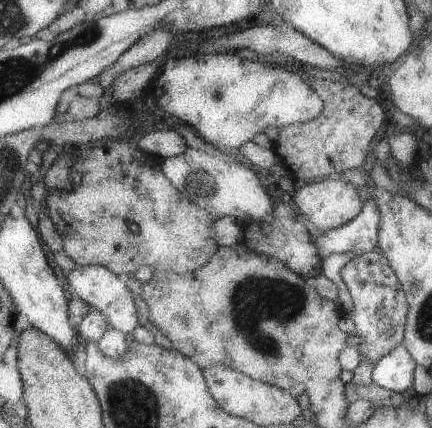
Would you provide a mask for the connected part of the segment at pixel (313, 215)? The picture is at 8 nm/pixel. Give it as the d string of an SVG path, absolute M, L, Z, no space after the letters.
M338 176L323 179L321 182L309 183L297 190L294 201L297 204L301 218L307 218L314 231L311 233L322 233L326 230L335 230L345 226L354 218L359 216L363 210L362 192L359 187L351 186L349 182L341 180Z

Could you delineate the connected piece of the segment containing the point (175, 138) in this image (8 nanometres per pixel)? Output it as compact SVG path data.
M175 130L150 132L139 140L137 146L163 160L181 156L189 150L185 138Z

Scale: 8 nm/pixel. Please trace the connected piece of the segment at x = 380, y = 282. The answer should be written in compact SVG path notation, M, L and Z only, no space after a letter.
M379 249L354 257L339 273L353 298L352 317L357 326L355 334L363 340L357 344L358 352L375 366L404 342L408 319L406 292L390 260Z

